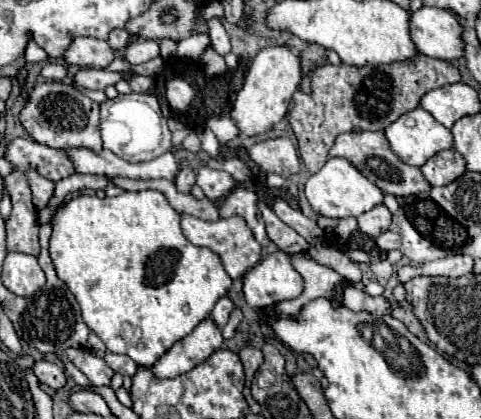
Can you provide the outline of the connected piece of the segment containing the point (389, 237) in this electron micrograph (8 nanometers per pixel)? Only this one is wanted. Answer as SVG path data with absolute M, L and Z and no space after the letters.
M387 230L375 242L377 242L377 246L381 250L397 250L399 244L401 244L401 236L397 232L393 232L393 230Z

